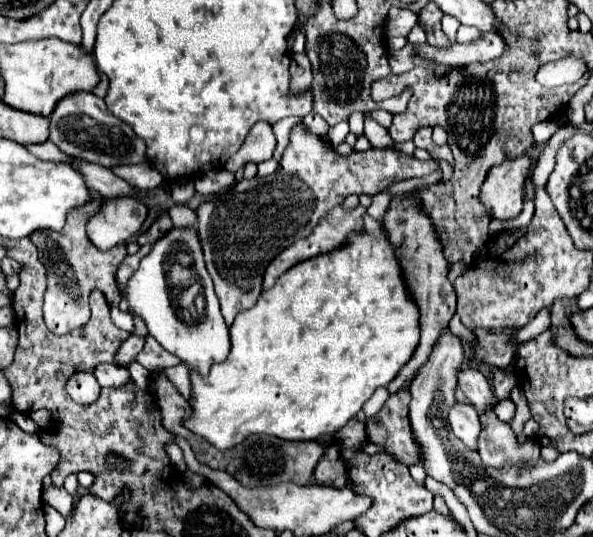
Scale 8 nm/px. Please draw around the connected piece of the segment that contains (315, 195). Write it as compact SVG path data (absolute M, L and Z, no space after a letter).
M302 124L294 126L290 144L284 150L274 174L266 178L240 180L226 192L200 204L196 210L206 268L214 280L226 324L230 326L238 312L256 304L262 292L266 266L284 248L310 236L318 220L326 216L330 208L342 204L346 196L374 196L388 190L394 182L422 178L436 168L434 160L420 162L418 158L406 154L402 154L400 160L400 152L394 148L370 148L366 152L340 156L318 136L308 134Z

